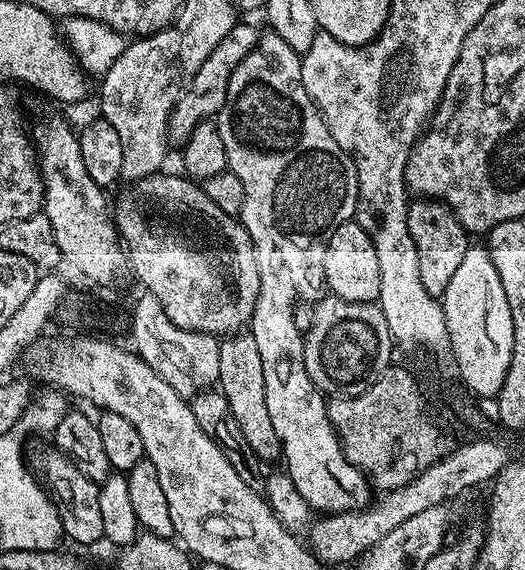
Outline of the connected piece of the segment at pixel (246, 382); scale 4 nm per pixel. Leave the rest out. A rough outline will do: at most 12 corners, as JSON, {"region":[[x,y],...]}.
{"region":[[251,331],[220,341],[219,392],[262,462],[282,457]]}

